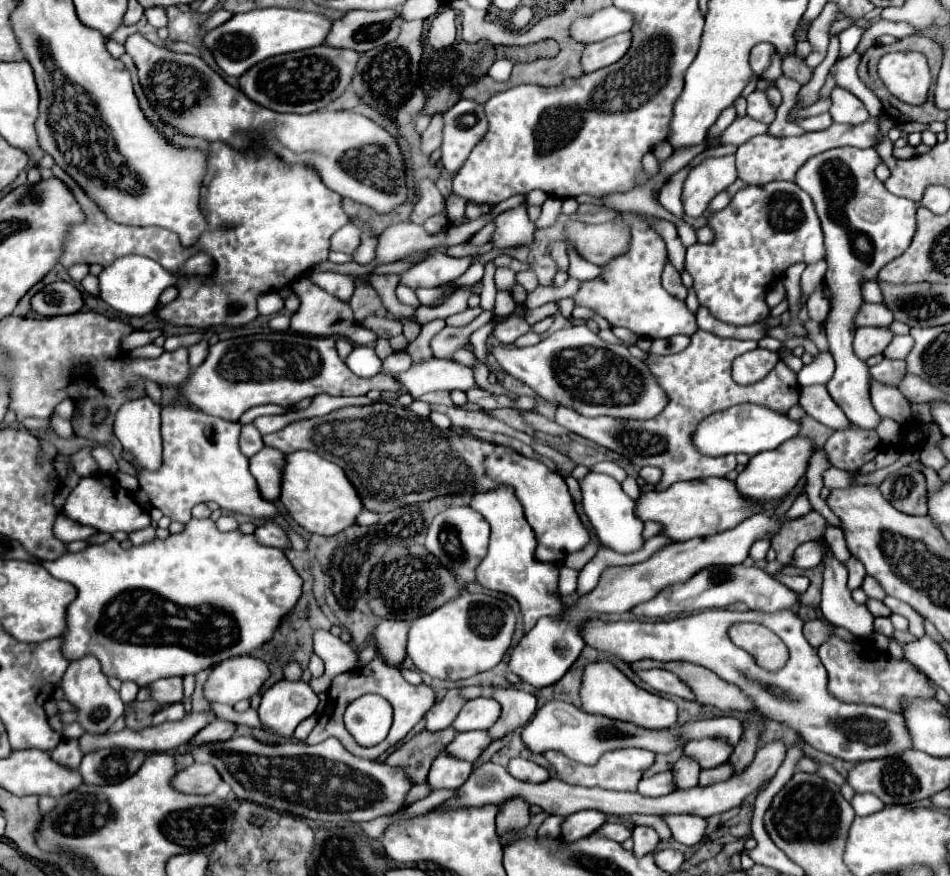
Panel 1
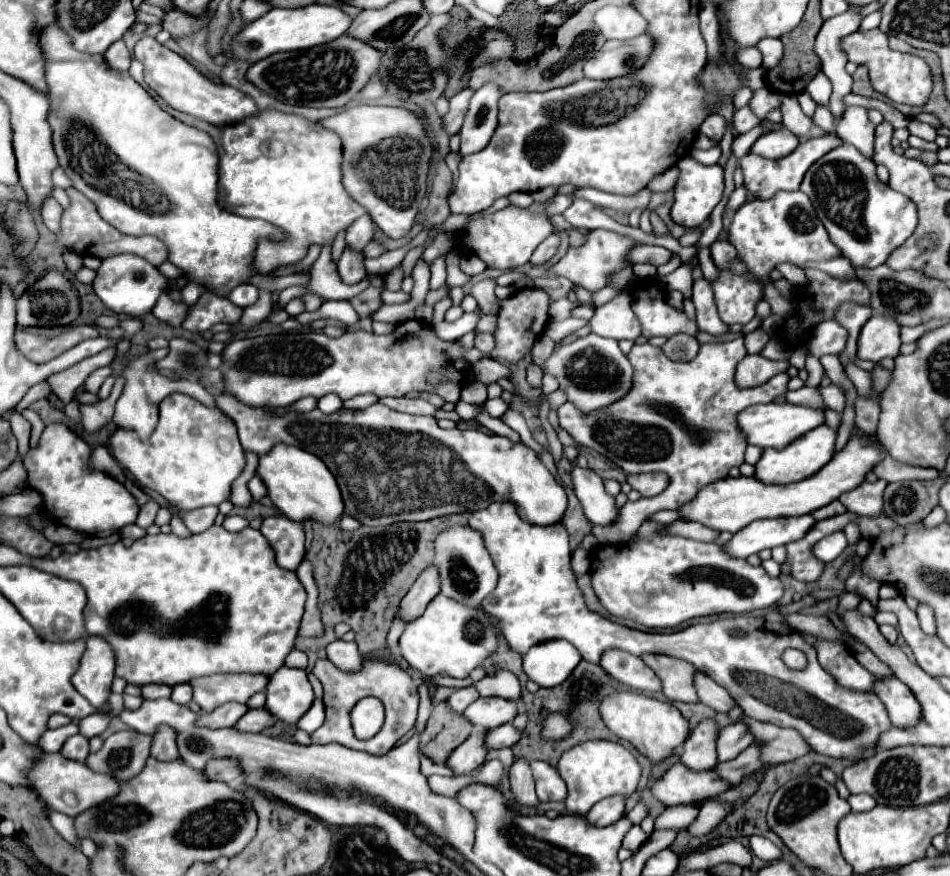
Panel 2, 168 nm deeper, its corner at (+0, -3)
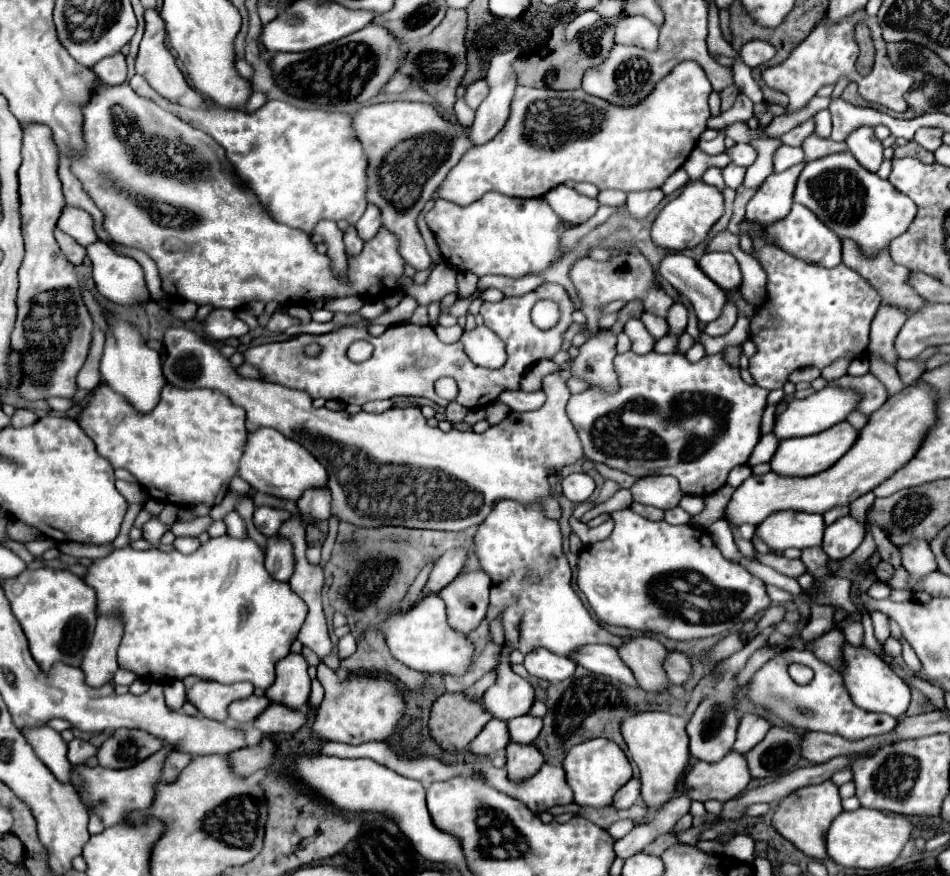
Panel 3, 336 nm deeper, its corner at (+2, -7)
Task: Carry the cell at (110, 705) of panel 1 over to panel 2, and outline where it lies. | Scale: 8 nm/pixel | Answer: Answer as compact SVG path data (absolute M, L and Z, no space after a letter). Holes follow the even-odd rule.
M90 636L86 640L80 668L72 676L72 684L92 706L102 708L112 692L110 688L114 680L114 668L116 660L112 646L100 636Z

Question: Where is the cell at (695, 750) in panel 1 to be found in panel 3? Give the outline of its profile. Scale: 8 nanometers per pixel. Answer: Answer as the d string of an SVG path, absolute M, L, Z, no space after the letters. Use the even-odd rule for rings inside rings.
M754 714L744 716L740 720L738 732L736 732L736 742L734 742L732 750L740 752L740 754L746 754L752 746L756 746L766 736L768 730L770 730L770 724L764 718L754 716Z

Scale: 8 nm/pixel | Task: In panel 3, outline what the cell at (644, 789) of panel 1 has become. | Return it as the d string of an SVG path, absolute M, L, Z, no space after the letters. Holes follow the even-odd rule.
M728 752L720 762L696 762L682 778L684 794L690 800L706 802L710 798L716 800L732 800L736 798L750 782L748 766L744 756L738 752Z

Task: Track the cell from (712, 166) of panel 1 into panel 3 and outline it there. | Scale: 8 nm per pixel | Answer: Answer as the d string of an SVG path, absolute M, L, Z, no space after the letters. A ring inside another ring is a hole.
M692 180L682 188L682 194L678 198L674 198L662 208L662 212L652 224L652 240L658 246L670 248L670 250L694 248L706 238L712 224L722 216L722 210L724 210L722 192L716 186L710 186L702 180L696 180L696 182Z

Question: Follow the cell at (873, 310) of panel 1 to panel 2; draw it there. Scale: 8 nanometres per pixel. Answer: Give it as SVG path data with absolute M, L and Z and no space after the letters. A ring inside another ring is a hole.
M824 322L820 324L810 342L808 342L808 352L816 358L822 358L826 354L840 354L846 346L848 340L848 330L842 328L838 322Z

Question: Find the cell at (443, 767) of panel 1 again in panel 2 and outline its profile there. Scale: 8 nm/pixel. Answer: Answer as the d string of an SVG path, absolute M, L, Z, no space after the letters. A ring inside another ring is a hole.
M488 730L474 732L466 742L462 742L448 758L448 766L460 776L468 774L476 768L480 768L486 760L488 748L486 748L486 734Z

